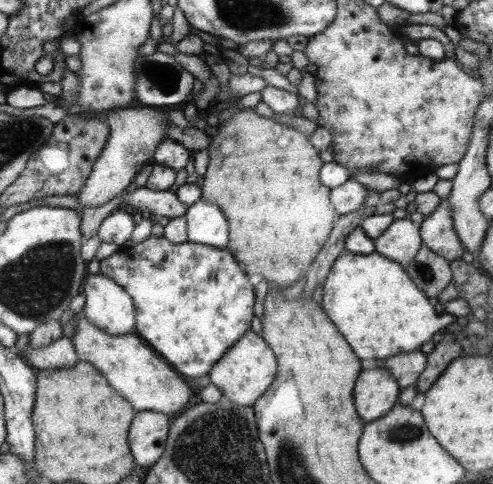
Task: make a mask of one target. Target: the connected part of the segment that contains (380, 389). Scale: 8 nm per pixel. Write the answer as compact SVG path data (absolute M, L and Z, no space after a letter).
M368 364L360 372L360 380L356 380L355 408L365 422L382 419L399 401L398 394L400 388L391 372L386 367Z

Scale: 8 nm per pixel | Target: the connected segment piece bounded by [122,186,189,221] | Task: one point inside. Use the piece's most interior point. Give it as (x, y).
(163, 205)

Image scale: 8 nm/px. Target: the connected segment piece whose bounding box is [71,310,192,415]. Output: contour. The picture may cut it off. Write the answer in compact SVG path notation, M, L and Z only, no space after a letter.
M83 313L73 316L76 322L74 336L71 337L79 360L88 360L107 377L112 388L120 392L120 396L128 396L137 411L154 411L167 415L180 414L180 410L190 402L192 390L172 368L169 361L160 358L150 346L138 338L137 333L131 335L111 335L95 325Z

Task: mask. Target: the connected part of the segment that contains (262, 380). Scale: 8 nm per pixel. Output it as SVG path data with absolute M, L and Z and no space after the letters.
M254 331L247 332L218 363L212 367L210 382L217 386L224 397L236 404L252 406L267 392L275 380L277 372L277 358L271 345L256 335Z

